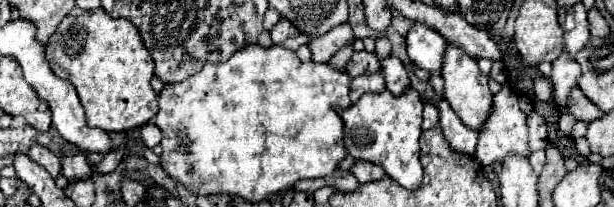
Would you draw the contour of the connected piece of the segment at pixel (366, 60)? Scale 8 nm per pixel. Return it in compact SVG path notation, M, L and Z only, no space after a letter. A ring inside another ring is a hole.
M365 50L353 52L353 56L351 56L351 60L349 60L347 68L345 68L345 72L347 72L351 78L361 76L361 74L379 72L379 70L381 70L379 58L377 58L375 54L371 54L371 52L365 52Z

